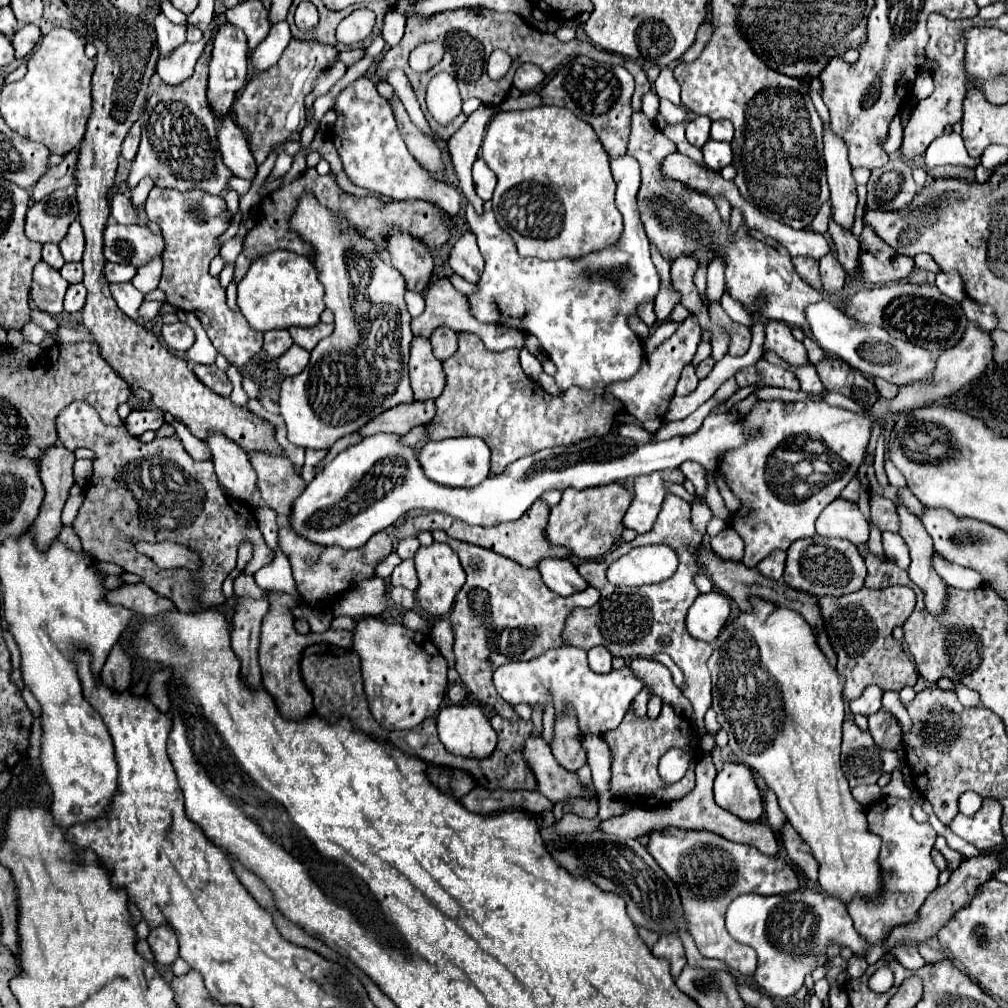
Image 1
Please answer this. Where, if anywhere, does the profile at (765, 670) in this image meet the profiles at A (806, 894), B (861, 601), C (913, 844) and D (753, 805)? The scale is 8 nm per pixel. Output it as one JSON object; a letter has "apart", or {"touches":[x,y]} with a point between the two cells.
{"A":{"touches":[832,896]},"B":{"touches":[842,684]},"C":{"touches":[879,864]},"D":{"touches":[745,764]}}

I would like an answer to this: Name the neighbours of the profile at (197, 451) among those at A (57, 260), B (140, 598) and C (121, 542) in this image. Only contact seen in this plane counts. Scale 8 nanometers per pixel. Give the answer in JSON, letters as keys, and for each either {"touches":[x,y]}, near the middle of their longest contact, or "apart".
{"A":"apart","B":"apart","C":{"touches":[187,452]}}

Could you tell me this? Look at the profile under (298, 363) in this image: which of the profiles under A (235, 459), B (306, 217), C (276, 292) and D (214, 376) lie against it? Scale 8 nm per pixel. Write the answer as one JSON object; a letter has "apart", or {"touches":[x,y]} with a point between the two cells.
{"A":"apart","B":{"touches":[303,369]},"C":"apart","D":"apart"}

